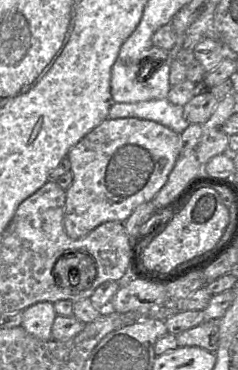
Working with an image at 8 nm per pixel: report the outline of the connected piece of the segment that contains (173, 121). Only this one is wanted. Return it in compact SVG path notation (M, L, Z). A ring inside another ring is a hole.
M168 99L137 103L113 102L108 118L138 118L151 120L166 126L181 135L190 123L183 116L183 107L172 104Z

